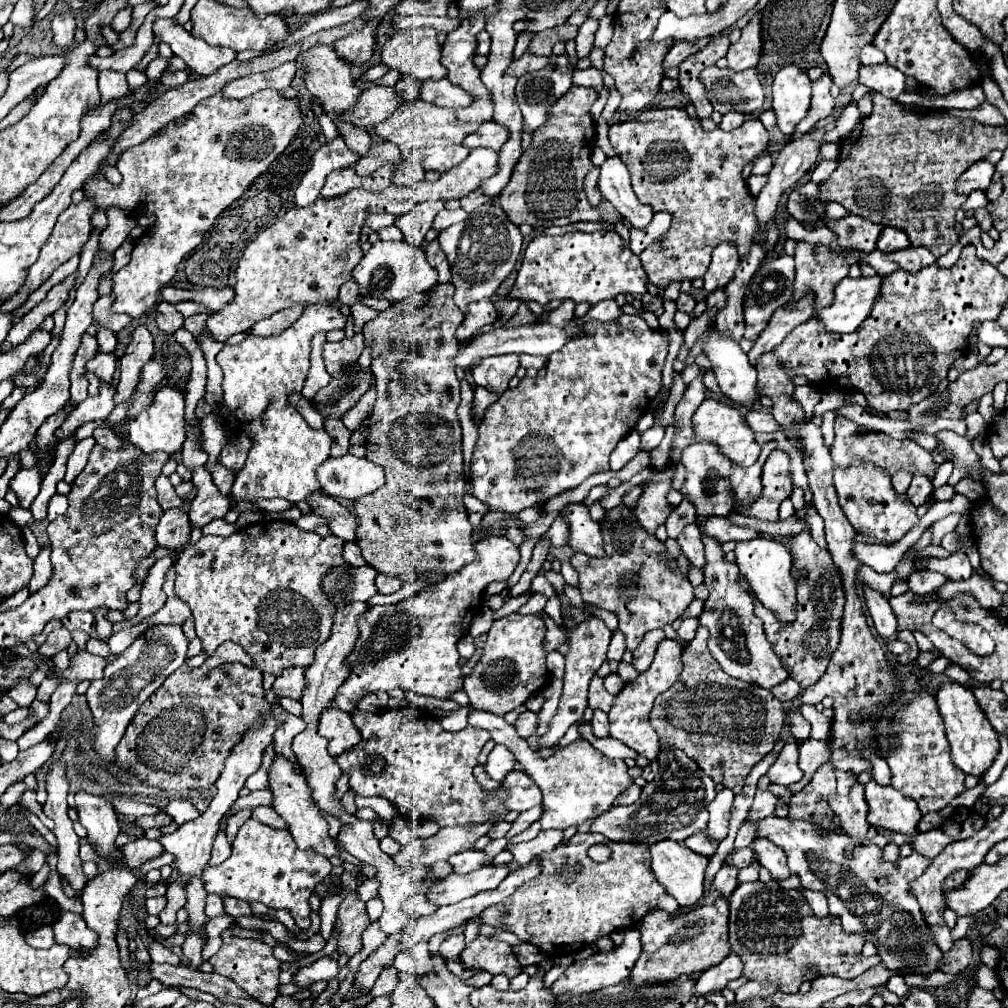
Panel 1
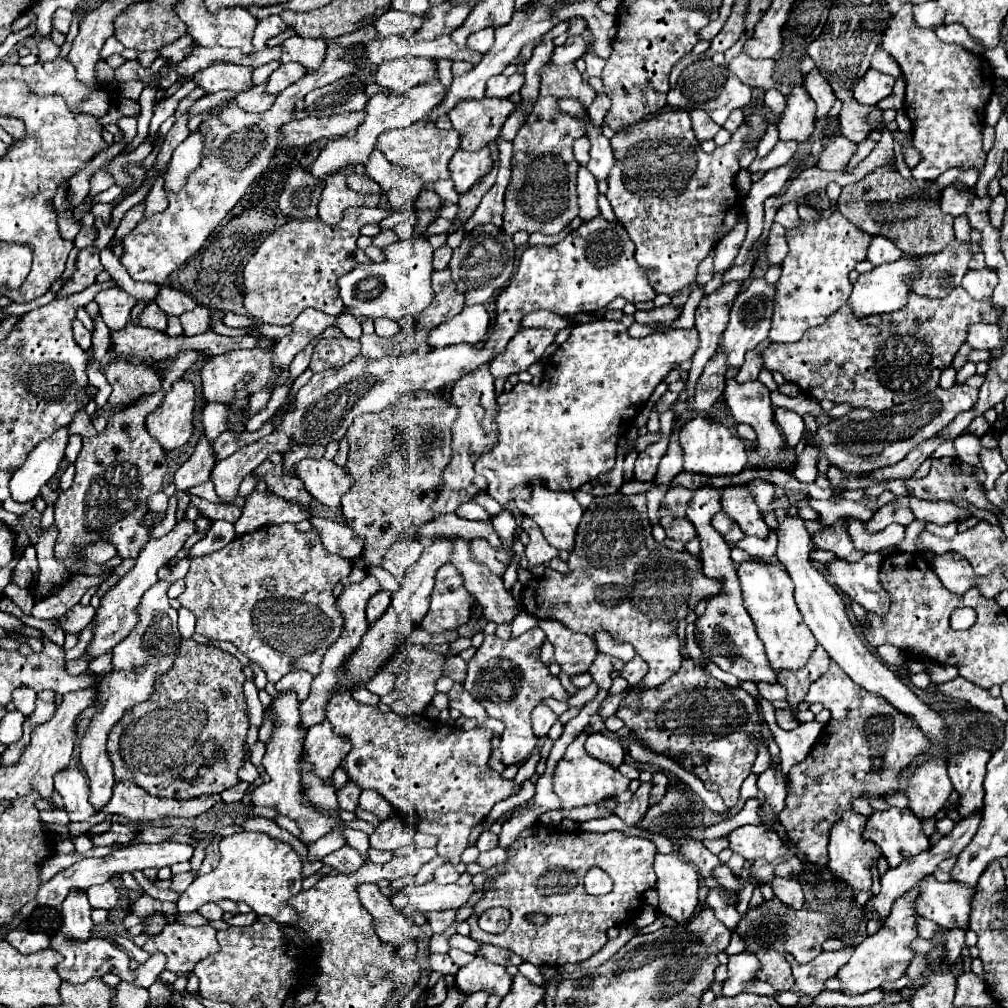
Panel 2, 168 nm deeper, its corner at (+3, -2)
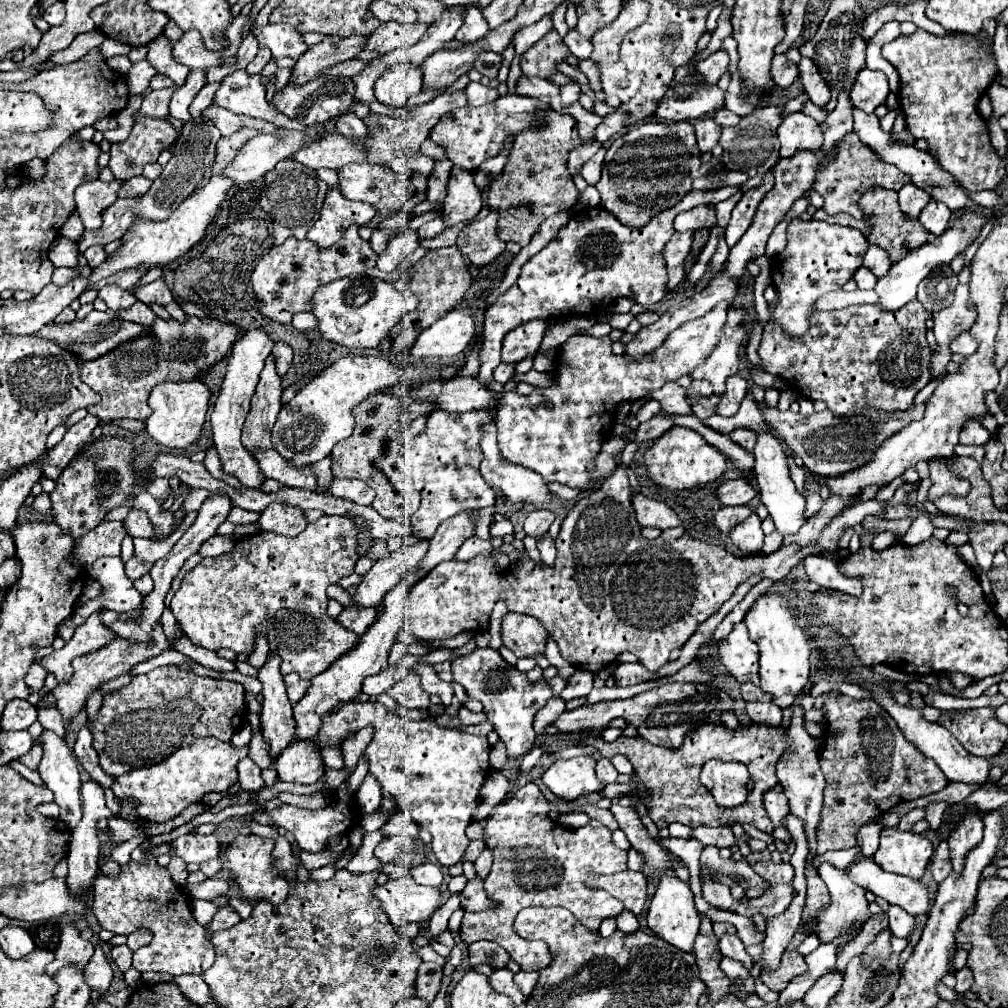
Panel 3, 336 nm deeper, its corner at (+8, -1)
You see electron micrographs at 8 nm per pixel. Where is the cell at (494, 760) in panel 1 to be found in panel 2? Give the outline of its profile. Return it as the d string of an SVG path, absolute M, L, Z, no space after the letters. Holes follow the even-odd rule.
M540 625L522 633L516 639L512 637L500 639L496 633L486 635L476 655L468 661L468 675L466 675L466 681L462 683L464 689L468 689L468 693L472 693L472 697L476 697L476 701L484 705L490 717L500 719L506 725L500 741L504 765L520 763L532 753L536 745L536 737L532 733L530 713L540 703L540 699L544 697L554 697L558 701L568 699L568 693L560 685L560 679L550 675L548 667L540 659L532 657L532 651L540 649L544 641L546 637Z

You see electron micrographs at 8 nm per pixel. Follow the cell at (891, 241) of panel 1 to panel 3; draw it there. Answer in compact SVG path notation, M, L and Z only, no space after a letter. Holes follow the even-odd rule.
M869 246L867 254L863 258L863 266L879 278L879 276L887 274L887 268L891 268L891 262L889 262L885 250L881 250L879 246Z

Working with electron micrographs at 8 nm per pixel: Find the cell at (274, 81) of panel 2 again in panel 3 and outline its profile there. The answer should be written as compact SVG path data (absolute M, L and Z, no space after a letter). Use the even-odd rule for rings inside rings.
M325 36L319 44L311 46L293 68L291 84L305 84L309 80L319 78L329 66L355 58L367 42L367 36Z

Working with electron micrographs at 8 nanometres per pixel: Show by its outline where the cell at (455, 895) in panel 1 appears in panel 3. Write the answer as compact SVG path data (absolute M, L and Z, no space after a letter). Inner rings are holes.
M411 876L375 886L373 896L385 902L385 912L395 928L407 922L423 922L443 904L443 894L437 888L421 886Z

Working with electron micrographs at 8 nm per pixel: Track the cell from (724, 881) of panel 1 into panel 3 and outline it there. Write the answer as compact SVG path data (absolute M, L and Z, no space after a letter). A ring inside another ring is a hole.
M723 936L719 940L719 950L721 950L723 956L741 962L747 970L753 968L753 958L747 954L747 950L745 950L743 942L739 940L739 936Z

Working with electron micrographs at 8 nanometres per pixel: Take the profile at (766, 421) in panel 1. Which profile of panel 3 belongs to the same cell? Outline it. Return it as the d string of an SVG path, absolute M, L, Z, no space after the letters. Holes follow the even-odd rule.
M737 428L737 430L733 430L733 432L729 434L729 438L731 438L735 444L743 446L745 450L749 450L749 452L751 452L751 448L755 446L755 432L753 432L753 430L747 430L747 428Z

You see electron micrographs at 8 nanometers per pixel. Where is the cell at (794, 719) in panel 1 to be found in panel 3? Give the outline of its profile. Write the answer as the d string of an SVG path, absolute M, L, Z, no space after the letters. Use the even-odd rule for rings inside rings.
M771 702L747 704L745 712L753 722L767 722L767 724L773 724L773 726L781 724L781 710Z

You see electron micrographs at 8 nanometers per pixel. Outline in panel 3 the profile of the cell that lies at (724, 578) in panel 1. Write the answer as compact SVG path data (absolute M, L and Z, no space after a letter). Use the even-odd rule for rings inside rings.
M743 622L719 642L719 656L737 682L759 684L759 648L755 648L755 642L747 636Z

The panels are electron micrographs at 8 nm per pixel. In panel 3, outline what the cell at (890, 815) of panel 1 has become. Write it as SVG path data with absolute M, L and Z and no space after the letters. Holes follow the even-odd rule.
M883 828L881 844L873 858L887 872L909 876L911 880L921 880L931 856L933 844L925 836Z

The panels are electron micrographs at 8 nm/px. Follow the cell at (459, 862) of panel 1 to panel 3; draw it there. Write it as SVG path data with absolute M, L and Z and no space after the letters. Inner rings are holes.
M427 862L423 866L417 866L417 868L411 868L407 870L407 874L411 874L411 878L417 882L417 884L423 884L423 886L433 886L437 888L441 882L443 882L443 872L439 866Z

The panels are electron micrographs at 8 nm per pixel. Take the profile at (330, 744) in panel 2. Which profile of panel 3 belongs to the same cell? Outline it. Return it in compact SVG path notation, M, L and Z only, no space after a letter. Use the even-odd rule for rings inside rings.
M291 742L273 764L277 778L295 784L313 784L323 774L321 754L311 746L311 742Z

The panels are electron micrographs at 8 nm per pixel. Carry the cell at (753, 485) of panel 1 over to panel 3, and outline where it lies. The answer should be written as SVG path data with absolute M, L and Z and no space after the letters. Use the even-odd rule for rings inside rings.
M749 516L743 524L737 524L729 532L729 538L739 548L741 554L745 554L745 556L761 554L761 548L763 548L763 530L761 530L759 516Z

